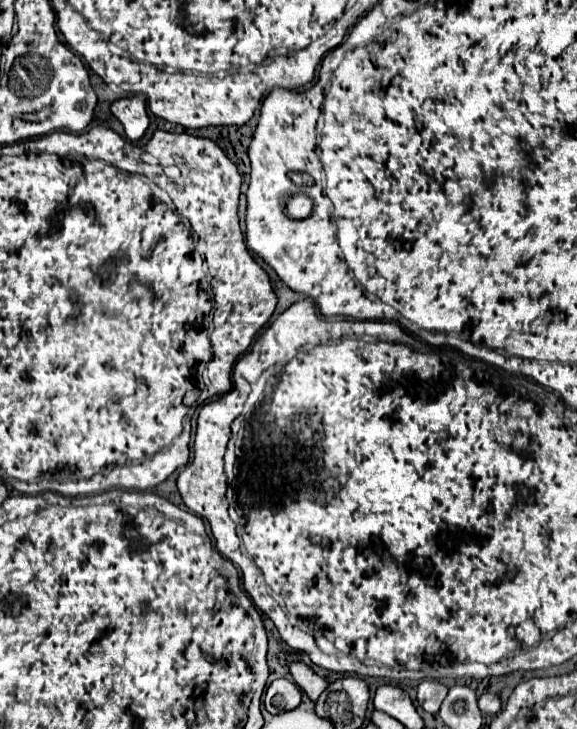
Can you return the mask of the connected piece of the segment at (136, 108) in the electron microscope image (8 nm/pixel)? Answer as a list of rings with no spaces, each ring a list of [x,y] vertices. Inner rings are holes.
[[[122,97],[112,103],[114,117],[124,125],[126,137],[130,141],[138,141],[148,129],[148,113],[146,113],[146,97]]]

